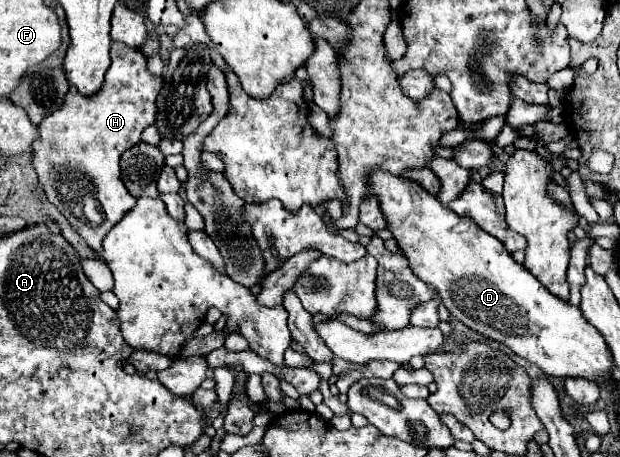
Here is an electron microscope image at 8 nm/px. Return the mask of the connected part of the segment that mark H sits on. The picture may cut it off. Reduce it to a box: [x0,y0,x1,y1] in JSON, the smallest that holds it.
[32,43,162,249]

